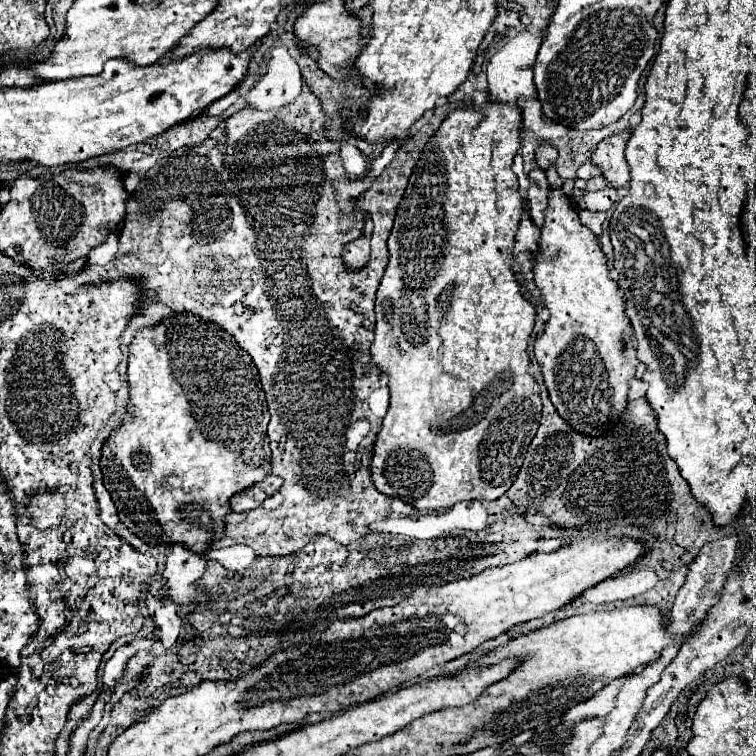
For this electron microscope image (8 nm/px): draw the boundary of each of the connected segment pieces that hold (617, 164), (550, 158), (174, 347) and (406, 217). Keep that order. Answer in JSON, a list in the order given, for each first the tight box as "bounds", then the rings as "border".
[{"bounds":[592,132,630,190],"border":[[[622,132],[598,144],[598,150],[592,154],[592,164],[600,168],[602,176],[608,180],[610,188],[622,190],[630,182],[630,168],[624,158],[624,148],[630,132]]]},{"bounds":[535,142,558,171],"border":[[[547,142],[536,149],[535,152],[538,167],[546,171],[558,157],[558,151]]]},{"bounds":[100,314,270,556],"border":[[[174,314],[174,316],[158,322],[156,326],[138,330],[138,334],[128,344],[128,350],[130,350],[130,358],[128,358],[130,406],[128,406],[128,414],[122,420],[122,424],[102,444],[100,470],[104,474],[104,486],[110,492],[112,500],[118,508],[120,522],[128,530],[132,530],[138,538],[142,538],[150,546],[158,546],[158,544],[170,546],[170,544],[178,542],[178,544],[184,544],[190,550],[198,552],[200,556],[204,556],[202,552],[206,552],[206,548],[210,546],[210,540],[206,540],[208,532],[224,532],[224,516],[230,512],[230,506],[228,506],[230,496],[236,492],[242,492],[244,488],[260,482],[266,474],[270,474],[270,446],[268,446],[268,436],[266,436],[270,412],[266,406],[258,370],[254,366],[254,360],[248,358],[246,350],[240,350],[238,342],[234,342],[234,338],[230,338],[230,334],[226,334],[226,330],[222,330],[222,326],[214,326],[212,322],[206,322],[206,318],[194,318],[194,314]]]},{"bounds":[370,100,542,510],"border":[[[486,100],[484,108],[480,110],[472,106],[452,110],[446,116],[446,120],[440,124],[440,128],[434,132],[430,142],[424,146],[420,160],[416,162],[412,176],[408,180],[404,198],[398,204],[394,228],[388,238],[390,262],[378,286],[376,328],[374,328],[374,342],[370,346],[370,352],[372,352],[372,362],[390,376],[388,382],[390,408],[382,420],[382,430],[378,432],[378,442],[374,446],[370,468],[372,468],[372,482],[378,492],[408,502],[418,510],[446,510],[464,500],[490,502],[500,498],[512,486],[518,470],[522,468],[528,444],[532,442],[538,430],[542,400],[538,394],[538,384],[528,372],[530,358],[526,350],[528,338],[536,322],[536,308],[522,296],[516,272],[512,270],[514,234],[518,232],[518,222],[522,216],[522,198],[518,194],[518,180],[516,174],[512,172],[512,160],[520,150],[520,130],[522,130],[522,110],[518,104],[502,104],[502,102]]]}]

